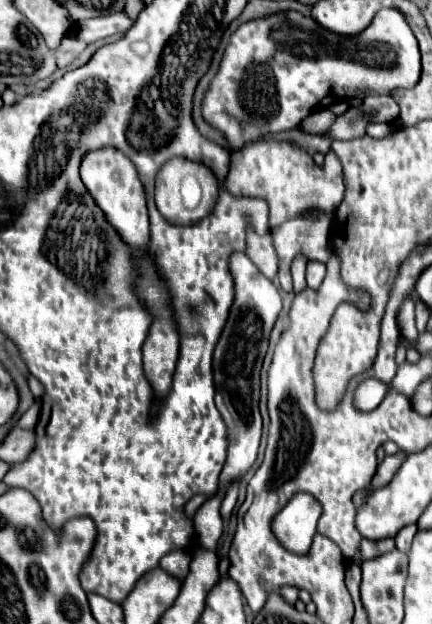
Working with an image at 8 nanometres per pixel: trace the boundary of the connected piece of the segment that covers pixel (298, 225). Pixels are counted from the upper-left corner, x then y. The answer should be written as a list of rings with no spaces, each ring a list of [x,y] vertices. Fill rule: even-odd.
[[[298,216],[290,226],[274,230],[274,248],[280,258],[278,278],[284,292],[292,292],[290,264],[296,256],[304,256],[308,262],[328,262],[330,226],[332,216]]]

